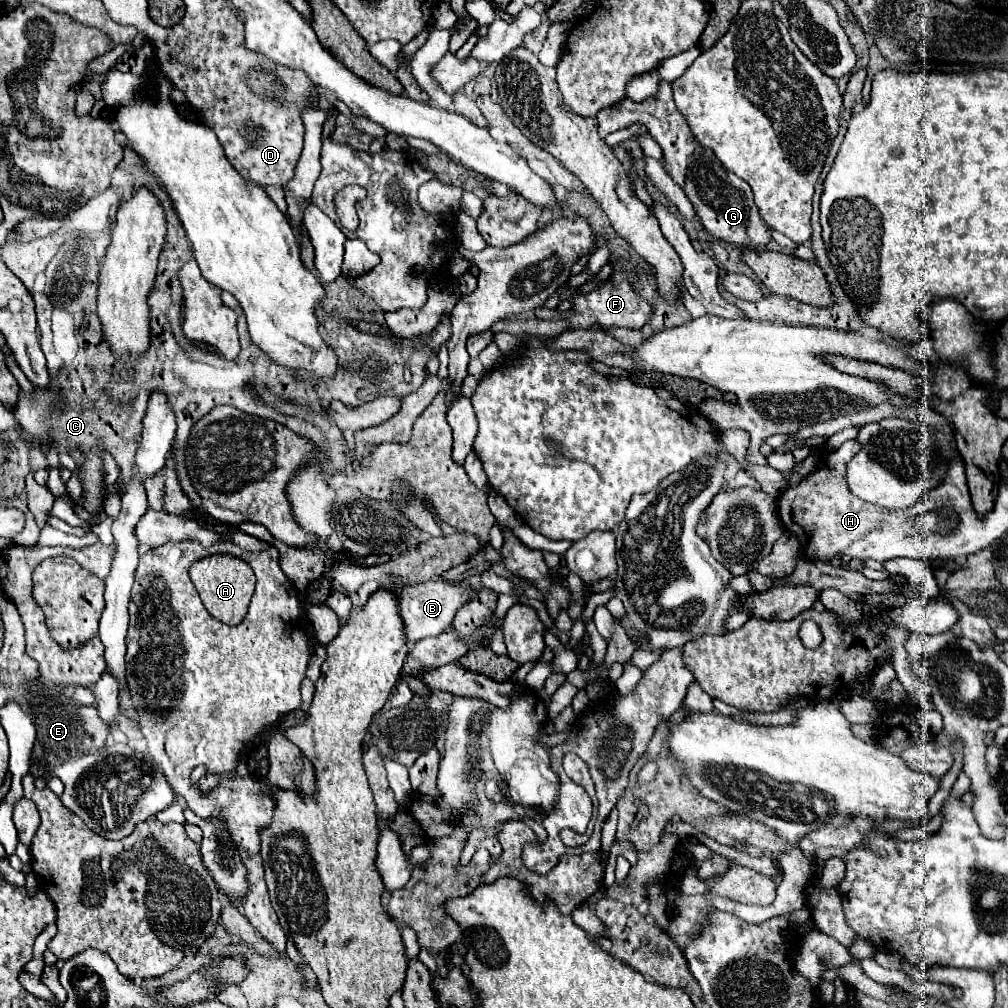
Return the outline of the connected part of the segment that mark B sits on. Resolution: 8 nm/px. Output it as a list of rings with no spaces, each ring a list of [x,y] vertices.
[[[432,579],[432,581],[426,581],[426,583],[418,583],[418,585],[410,585],[408,589],[406,587],[400,587],[398,589],[398,599],[400,601],[400,611],[402,611],[402,619],[404,619],[404,625],[406,625],[406,635],[408,635],[408,641],[420,641],[420,639],[426,639],[426,637],[438,637],[440,633],[444,633],[452,621],[454,621],[454,615],[460,607],[464,607],[464,603],[468,603],[472,599],[472,595],[476,595],[478,591],[472,589],[472,587],[466,587],[466,585],[454,585],[450,581],[444,581],[444,579]]]

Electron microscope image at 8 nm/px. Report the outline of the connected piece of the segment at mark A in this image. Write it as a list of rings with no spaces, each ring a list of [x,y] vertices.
[[[228,553],[208,555],[208,557],[202,557],[196,563],[192,563],[190,579],[192,579],[192,585],[196,587],[206,611],[214,619],[218,619],[226,625],[238,625],[244,619],[252,591],[254,591],[254,571],[246,561],[242,561],[236,555],[228,555]]]

